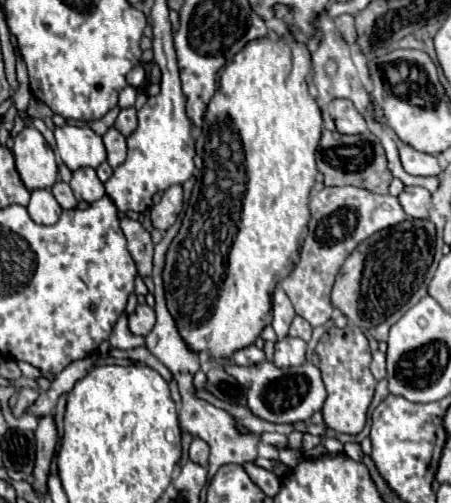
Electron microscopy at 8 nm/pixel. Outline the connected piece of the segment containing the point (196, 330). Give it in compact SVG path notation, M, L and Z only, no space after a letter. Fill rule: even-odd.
M286 30L284 34L278 36L278 40L272 40L270 36L258 38L248 42L234 58L230 64L226 64L220 70L220 86L218 92L212 96L206 114L204 114L204 126L202 132L196 140L196 186L192 190L192 198L186 210L186 216L182 220L182 228L178 236L172 240L170 250L166 254L166 266L164 266L164 288L166 288L166 302L170 314L174 314L176 326L188 348L202 352L208 350L216 358L230 358L234 350L240 350L242 346L250 346L258 336L260 330L270 324L270 314L272 314L272 292L274 286L294 270L298 264L298 254L302 246L302 238L306 238L308 230L308 220L310 220L310 210L308 210L308 196L314 186L314 178L318 174L316 168L316 146L322 136L322 114L316 104L316 98L310 96L308 92L308 74L312 72L312 54L308 46L300 40L296 40L292 30Z

